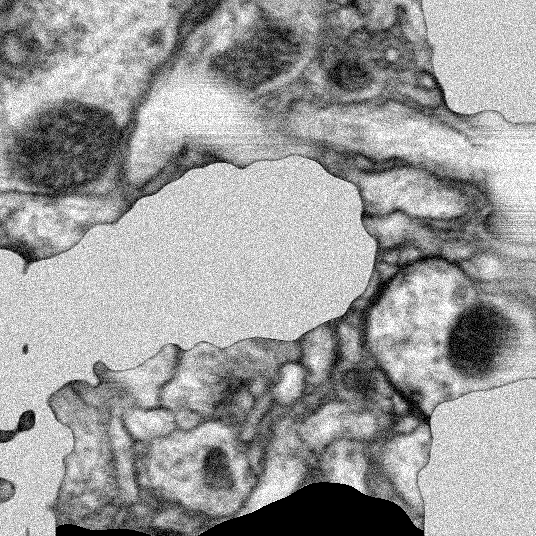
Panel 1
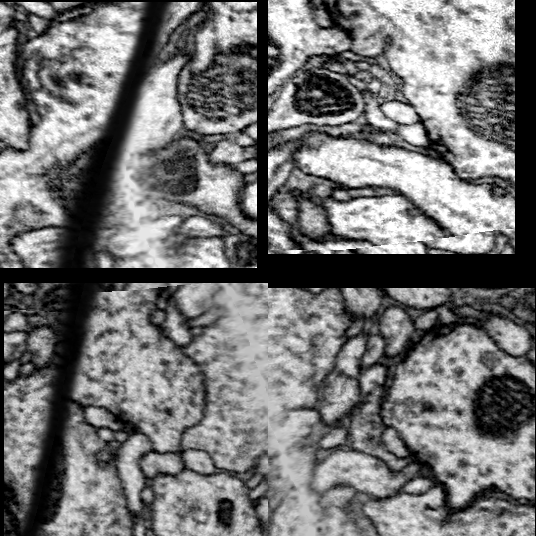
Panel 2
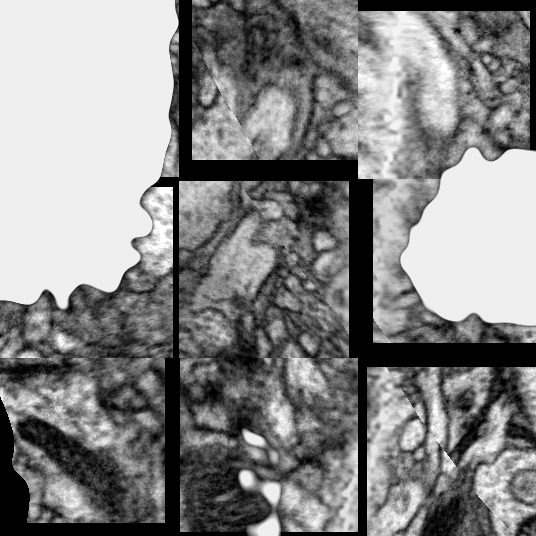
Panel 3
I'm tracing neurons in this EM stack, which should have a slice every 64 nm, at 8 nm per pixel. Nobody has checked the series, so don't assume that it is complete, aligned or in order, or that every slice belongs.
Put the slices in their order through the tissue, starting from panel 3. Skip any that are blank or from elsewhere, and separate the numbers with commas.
3, 1, 2

